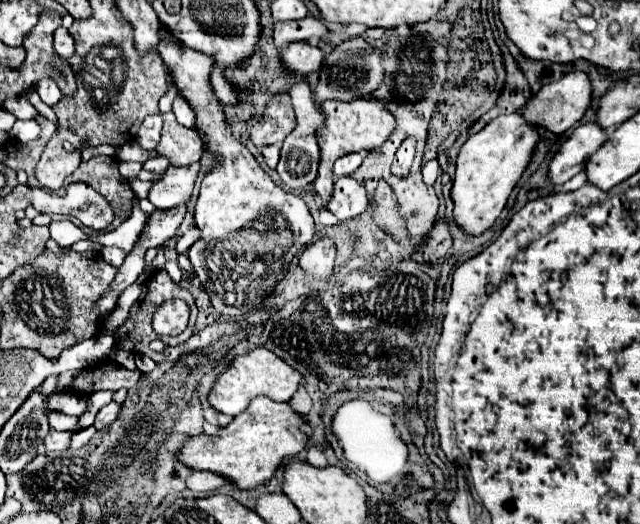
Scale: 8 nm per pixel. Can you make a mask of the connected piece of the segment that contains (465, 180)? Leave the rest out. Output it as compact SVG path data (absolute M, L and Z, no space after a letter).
M522 113L500 115L490 121L482 131L468 137L458 153L456 173L450 191L454 203L454 221L466 235L482 235L494 225L514 185L530 163L532 151L538 141L540 137L536 129L532 129L522 119Z

